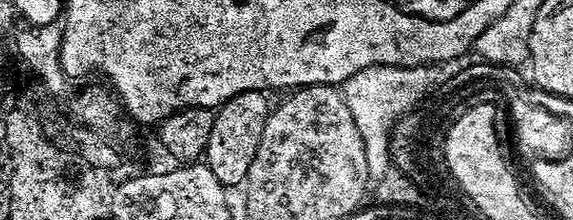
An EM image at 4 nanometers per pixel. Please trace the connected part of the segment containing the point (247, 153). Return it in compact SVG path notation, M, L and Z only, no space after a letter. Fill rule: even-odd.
M247 91L230 97L215 108L214 129L210 129L210 141L203 158L225 189L243 183L250 173L250 161L254 161L254 153L258 153L258 144L262 142L262 133L266 129L270 110L268 98L265 92Z

